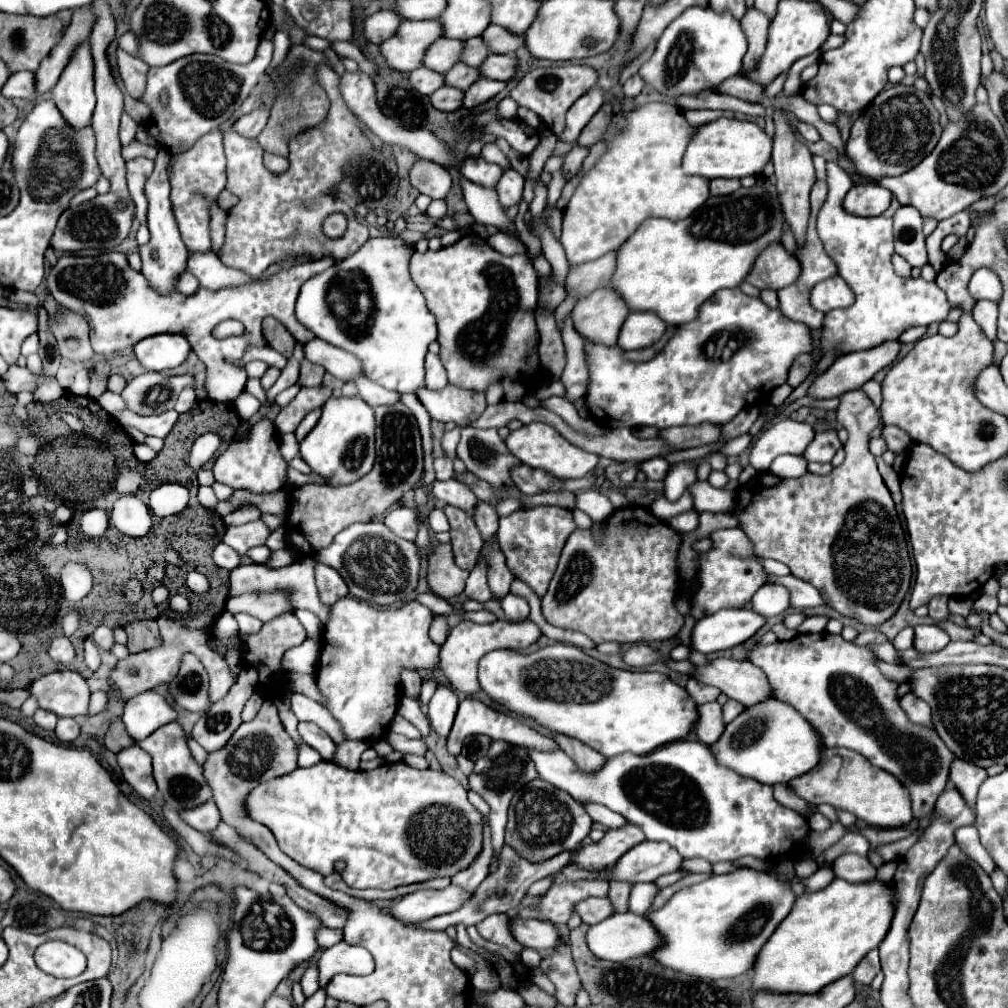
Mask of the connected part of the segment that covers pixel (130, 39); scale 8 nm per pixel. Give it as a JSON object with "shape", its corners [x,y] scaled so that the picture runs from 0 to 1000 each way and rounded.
{"shape":[[[130,31],[124,33],[124,35],[120,35],[120,37],[118,37],[118,47],[134,55],[134,53],[136,53],[136,37],[134,37]]]}

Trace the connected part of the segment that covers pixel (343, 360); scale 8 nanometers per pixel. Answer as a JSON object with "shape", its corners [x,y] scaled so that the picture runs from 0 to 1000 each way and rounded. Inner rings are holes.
{"shape":[[[311,336],[307,340],[303,340],[303,356],[307,356],[309,360],[320,362],[330,374],[346,378],[358,370],[358,360],[352,352],[330,344],[326,340],[322,340],[320,336]]]}

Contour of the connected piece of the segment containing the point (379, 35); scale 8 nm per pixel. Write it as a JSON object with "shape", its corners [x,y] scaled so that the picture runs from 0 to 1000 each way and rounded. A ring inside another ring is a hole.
{"shape":[[[390,9],[374,11],[374,13],[370,13],[368,17],[362,19],[362,23],[360,23],[360,35],[368,43],[378,43],[378,41],[390,37],[390,33],[398,25],[398,19],[400,17],[396,13],[392,13]]]}

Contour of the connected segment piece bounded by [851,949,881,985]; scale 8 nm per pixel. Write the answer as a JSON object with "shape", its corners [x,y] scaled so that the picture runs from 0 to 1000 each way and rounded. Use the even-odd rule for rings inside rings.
{"shape":[[[866,941],[866,943],[862,943],[862,945],[854,951],[854,955],[848,959],[848,963],[846,963],[844,967],[846,967],[846,971],[848,971],[850,975],[858,975],[858,977],[862,977],[862,975],[866,973],[866,969],[868,969],[872,963],[874,963],[872,943]]]}

